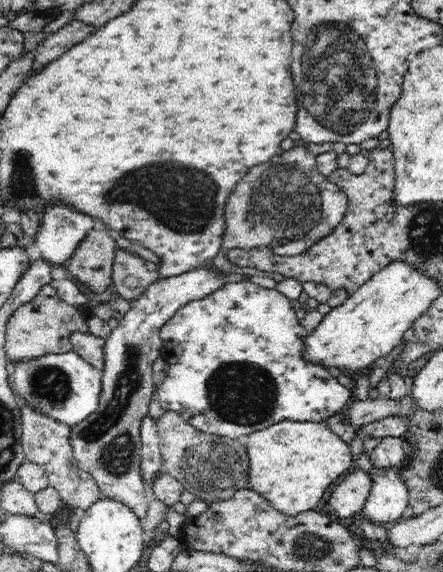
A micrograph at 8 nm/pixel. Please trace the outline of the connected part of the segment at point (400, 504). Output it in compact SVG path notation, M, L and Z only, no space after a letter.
M364 450L354 465L355 468L370 473L373 478L370 494L358 513L374 524L401 520L404 517L409 496L408 489L404 485L404 478L400 478L397 467L374 468L368 453Z

